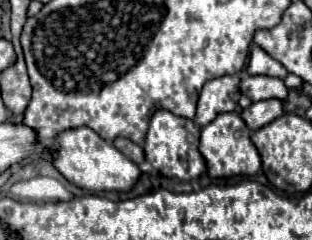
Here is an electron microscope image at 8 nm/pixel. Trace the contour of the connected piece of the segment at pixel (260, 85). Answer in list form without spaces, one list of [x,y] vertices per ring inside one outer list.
[[[243,76],[241,78],[241,94],[251,98],[253,102],[257,100],[267,100],[267,98],[287,98],[287,86],[283,84],[281,78],[273,76]]]

